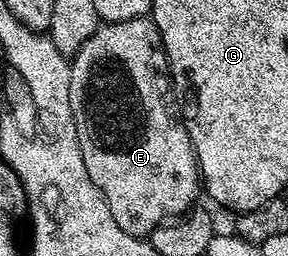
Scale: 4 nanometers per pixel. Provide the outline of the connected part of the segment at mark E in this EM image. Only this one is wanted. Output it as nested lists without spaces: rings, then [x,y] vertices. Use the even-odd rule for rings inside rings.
[[[140,16],[118,24],[102,23],[91,38],[83,42],[69,65],[71,110],[83,166],[87,166],[91,182],[95,182],[107,198],[115,222],[119,222],[127,234],[142,238],[147,238],[161,224],[184,216],[198,203],[197,195],[200,197],[203,192],[188,127],[177,121],[169,105],[169,84],[157,69],[160,48],[161,36],[151,18]]]

